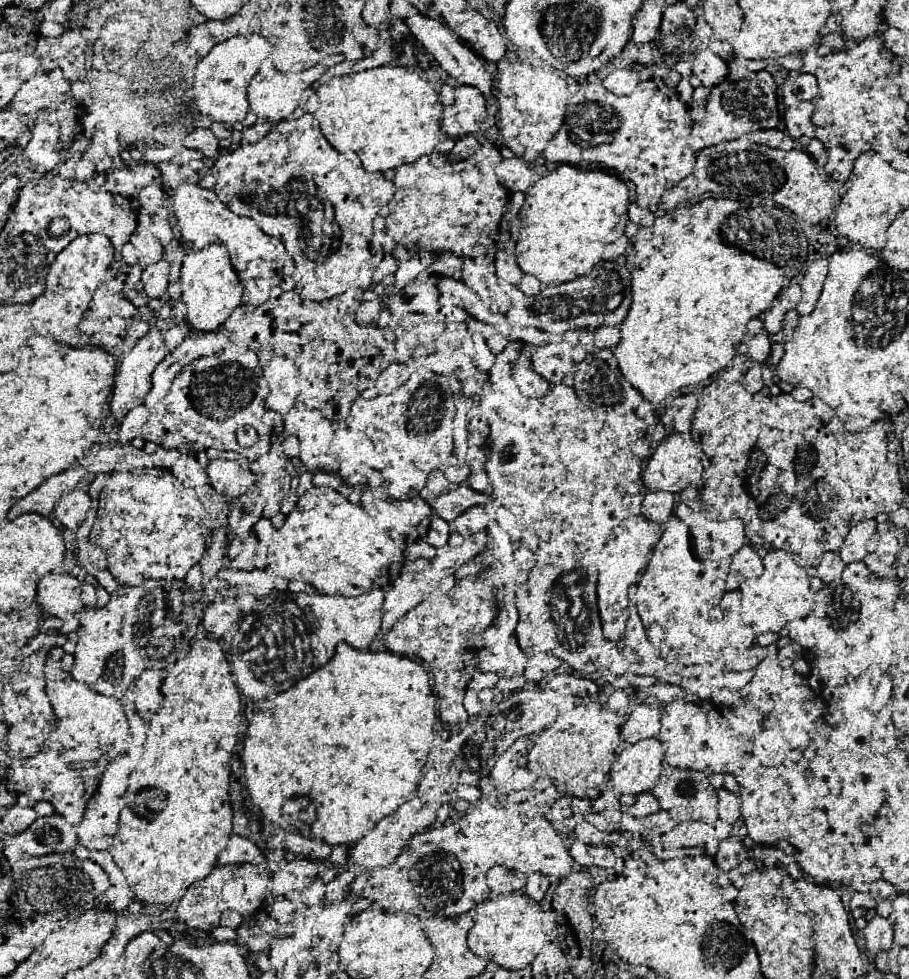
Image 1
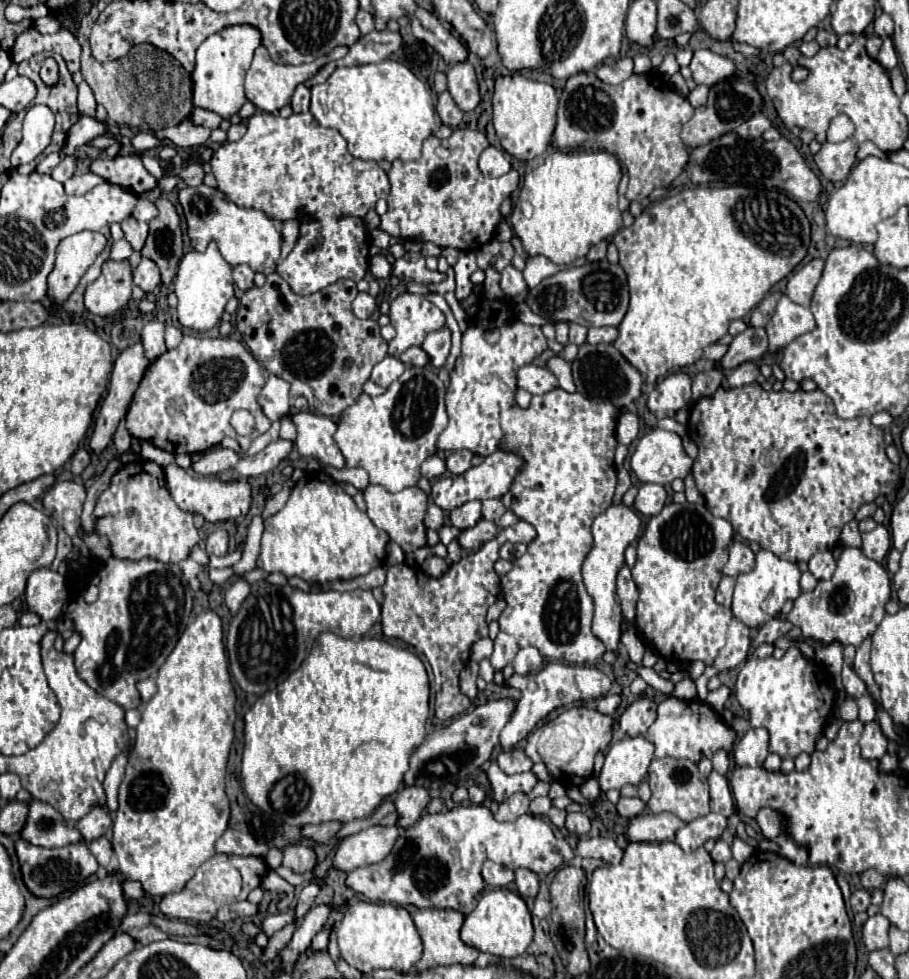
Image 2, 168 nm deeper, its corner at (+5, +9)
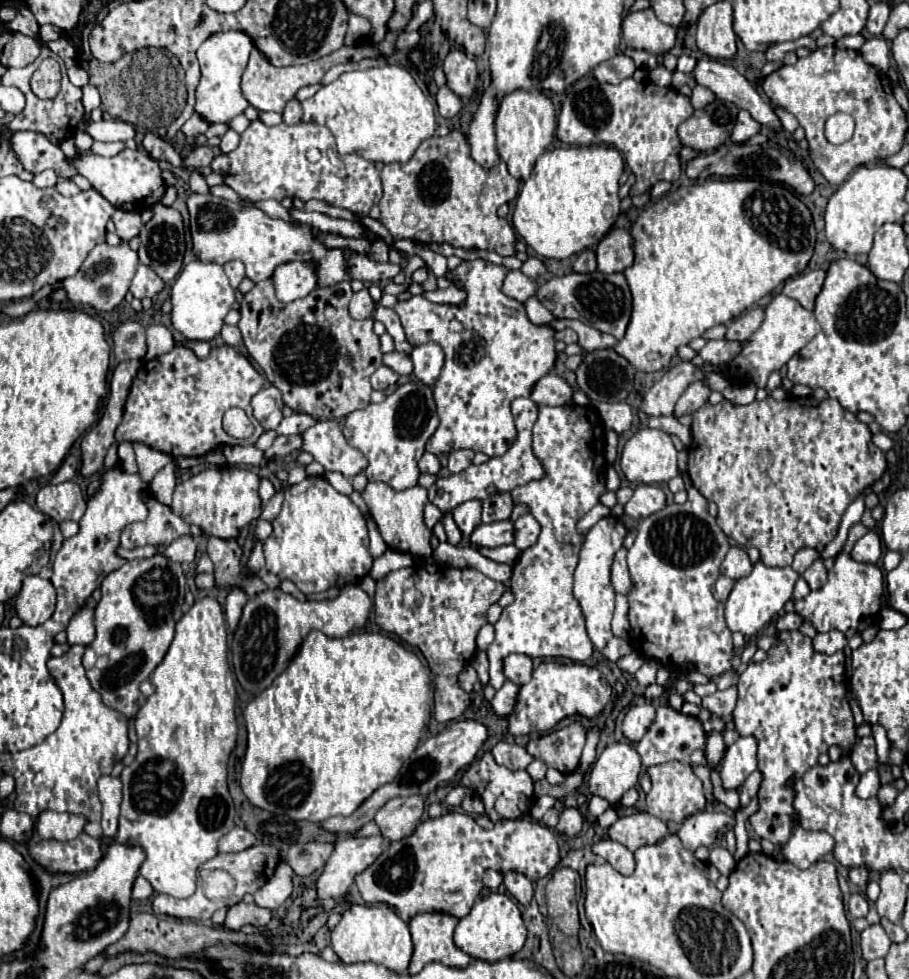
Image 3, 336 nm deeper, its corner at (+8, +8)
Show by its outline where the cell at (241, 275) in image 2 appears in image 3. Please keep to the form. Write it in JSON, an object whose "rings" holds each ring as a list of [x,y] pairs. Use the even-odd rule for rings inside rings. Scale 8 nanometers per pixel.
{"rings":[[[230,261],[230,263],[224,265],[224,271],[226,271],[228,279],[230,279],[230,285],[232,285],[234,289],[238,289],[240,281],[246,277],[246,273],[244,273],[244,265],[242,265],[240,261]]]}

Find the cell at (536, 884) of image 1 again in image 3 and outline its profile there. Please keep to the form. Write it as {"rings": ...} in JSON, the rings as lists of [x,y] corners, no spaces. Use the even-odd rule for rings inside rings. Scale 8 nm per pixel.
{"rings":[[[508,871],[504,875],[504,885],[522,905],[530,903],[532,895],[534,895],[534,887],[532,887],[532,881],[528,877],[524,877],[522,873],[516,873],[516,871]]]}

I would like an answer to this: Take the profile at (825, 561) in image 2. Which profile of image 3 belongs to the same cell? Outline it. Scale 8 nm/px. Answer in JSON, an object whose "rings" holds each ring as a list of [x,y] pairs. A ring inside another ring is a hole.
{"rings":[[[816,559],[804,573],[802,573],[802,577],[806,579],[806,583],[810,585],[810,589],[818,589],[818,587],[822,587],[824,583],[826,583],[826,567],[824,567],[824,563],[822,563],[822,559]]]}

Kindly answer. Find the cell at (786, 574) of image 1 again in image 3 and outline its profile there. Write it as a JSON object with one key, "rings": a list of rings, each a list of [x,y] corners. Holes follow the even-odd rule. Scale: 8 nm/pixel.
{"rings":[[[758,561],[748,577],[736,581],[728,601],[726,601],[726,625],[730,631],[740,631],[746,637],[752,637],[762,627],[766,627],[772,617],[784,607],[786,601],[792,599],[792,589],[798,579],[798,573],[792,567],[768,567]]]}

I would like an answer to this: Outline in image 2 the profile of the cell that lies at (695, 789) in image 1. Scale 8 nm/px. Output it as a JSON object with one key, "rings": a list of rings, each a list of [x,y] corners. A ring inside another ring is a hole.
{"rings":[[[663,758],[653,760],[649,766],[649,786],[651,786],[651,800],[647,802],[649,810],[653,814],[659,812],[671,812],[683,822],[691,822],[699,816],[709,814],[709,784],[707,778],[697,770],[697,764],[691,760],[675,760],[675,758]]]}

